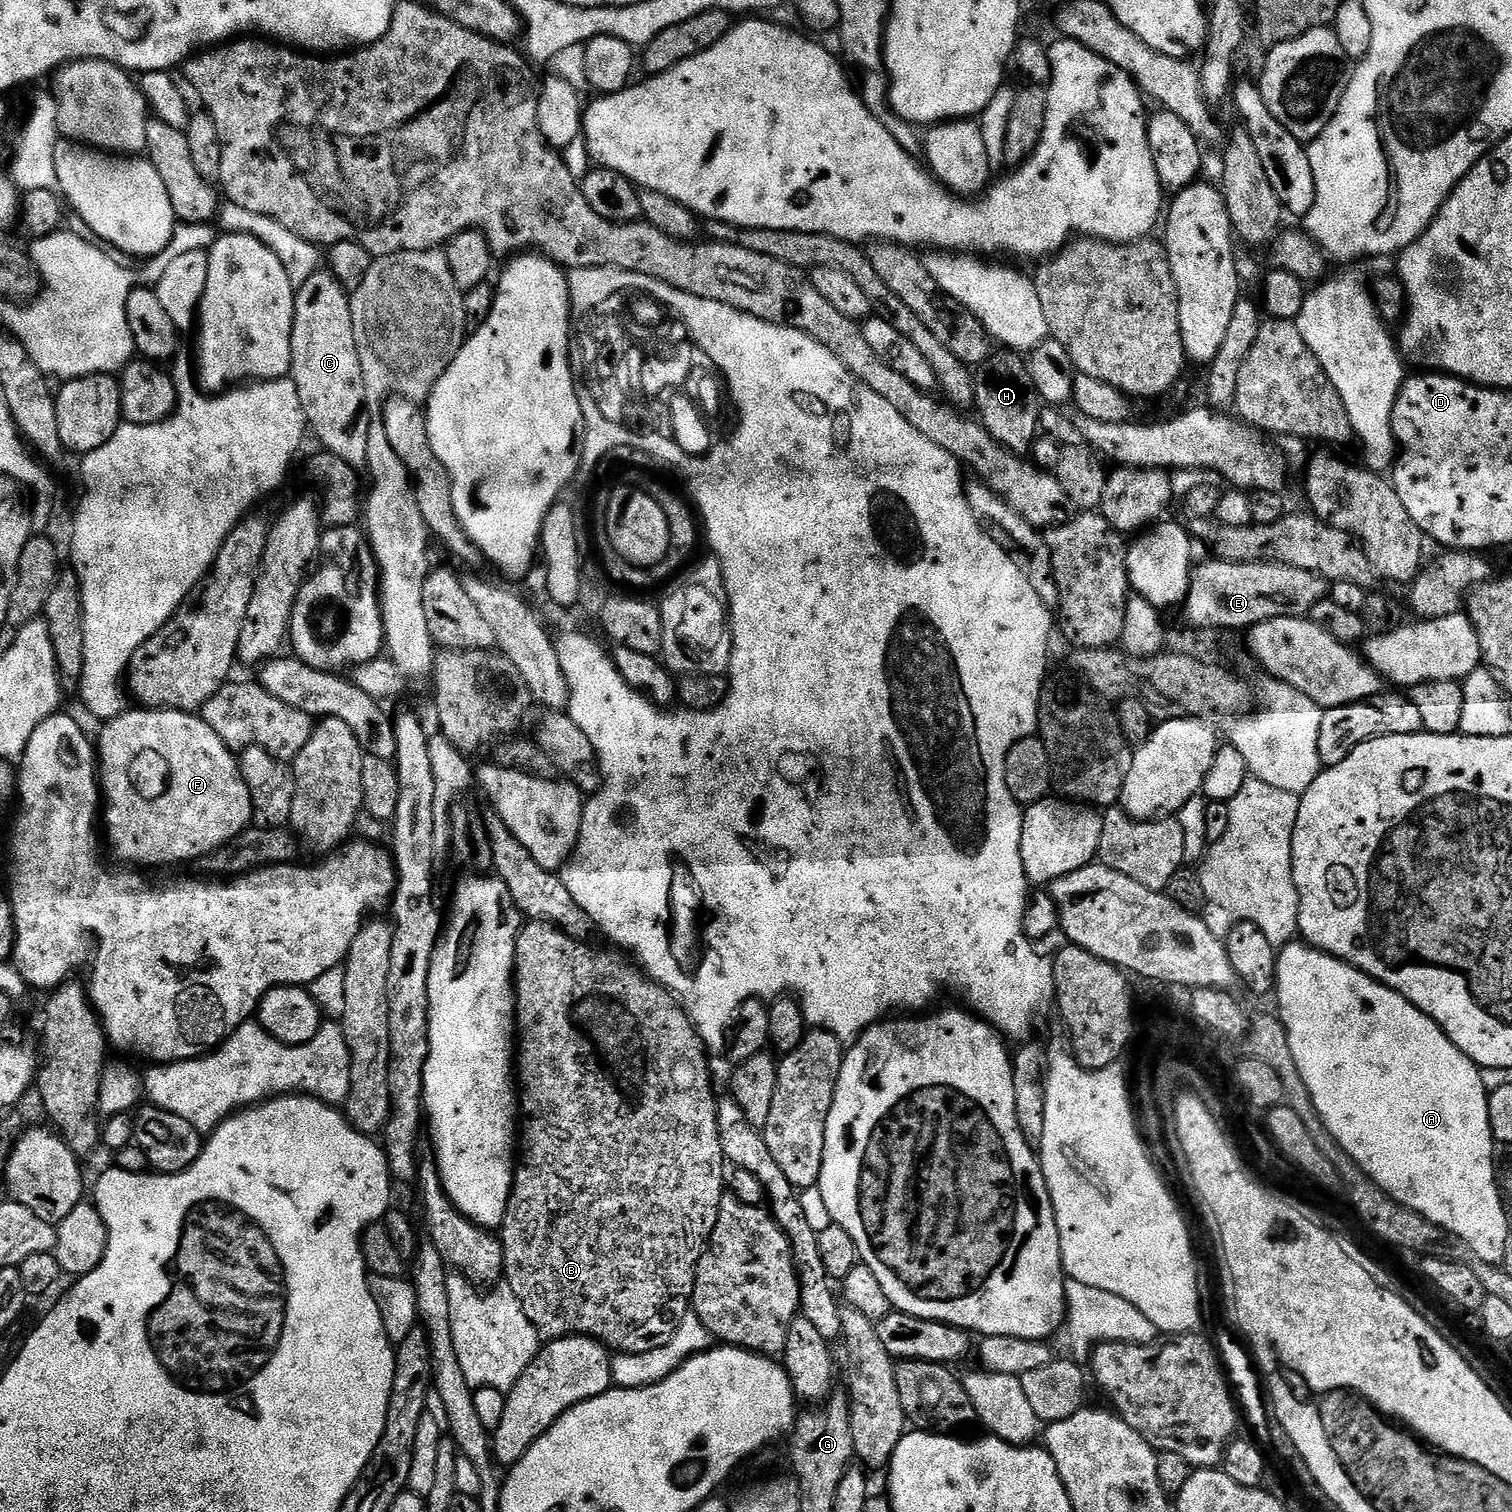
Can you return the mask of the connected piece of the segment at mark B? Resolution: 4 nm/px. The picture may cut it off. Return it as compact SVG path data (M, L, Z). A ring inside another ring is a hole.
M541 920L525 923L516 935L514 1036L518 1041L518 1163L498 1235L504 1247L506 1287L514 1290L518 1302L522 1302L522 1310L526 1310L526 1318L530 1318L541 1338L550 1341L563 1336L588 1336L605 1346L613 1346L650 1323L675 1296L687 1297L691 1293L696 1267L718 1222L718 1210L726 1195L726 1161L718 1134L718 1096L712 1093L712 1076L708 1073L709 1053L688 1013L673 993L649 980L635 963L627 964L623 955L599 952L584 943L588 942L568 936Z

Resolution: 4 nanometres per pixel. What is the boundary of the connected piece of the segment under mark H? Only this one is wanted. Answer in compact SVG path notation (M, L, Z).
M1000 350L1000 353L989 355L982 367L975 373L976 399L975 411L985 430L1002 445L1017 454L1031 453L1032 446L1040 432L1040 395L1032 387L1028 365L1023 355L1011 350Z

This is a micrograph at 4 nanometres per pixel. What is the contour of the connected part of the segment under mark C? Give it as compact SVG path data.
M327 270L316 271L296 289L290 379L298 386L304 419L311 435L320 439L319 447L360 470L366 465L366 438L370 438L370 397L354 346L351 305L349 293Z

